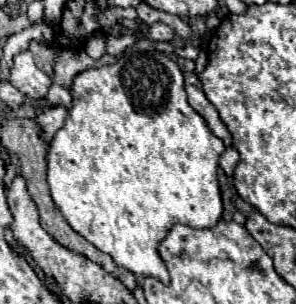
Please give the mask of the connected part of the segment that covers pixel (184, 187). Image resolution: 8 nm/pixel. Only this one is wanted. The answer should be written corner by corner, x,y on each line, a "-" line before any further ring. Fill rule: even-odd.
150,49
150,51
132,51
128,55
122,55
116,63
112,65
104,65
104,67
90,67
82,73
78,73
74,77
72,83
72,105
68,109
68,117
66,123
60,131
56,131
50,147
48,147
48,185
50,185
50,193
52,199
56,203
56,207
62,211
64,219
70,223
70,227
80,233
86,241
90,241
96,249
100,249
102,253
108,253
116,265
132,271
138,277
156,277
160,279
164,285
170,283
168,271
164,261
158,255
158,243
166,237
168,229
174,223
182,223
188,227
196,227
196,229
206,229
206,227
214,227
218,223
218,219
222,217
222,199
220,199
220,189
218,189
218,179
216,179
216,171
218,171
218,159
224,153
224,143
208,129
206,121
188,105
186,101
186,91
184,91
184,77
182,71
178,69
178,65
168,59
164,53

